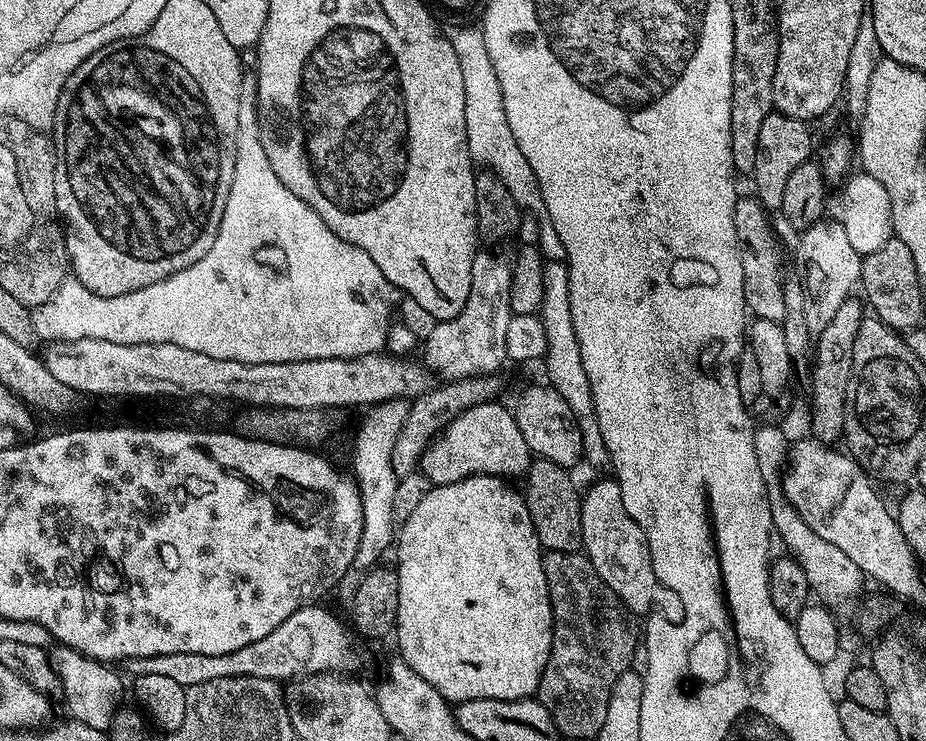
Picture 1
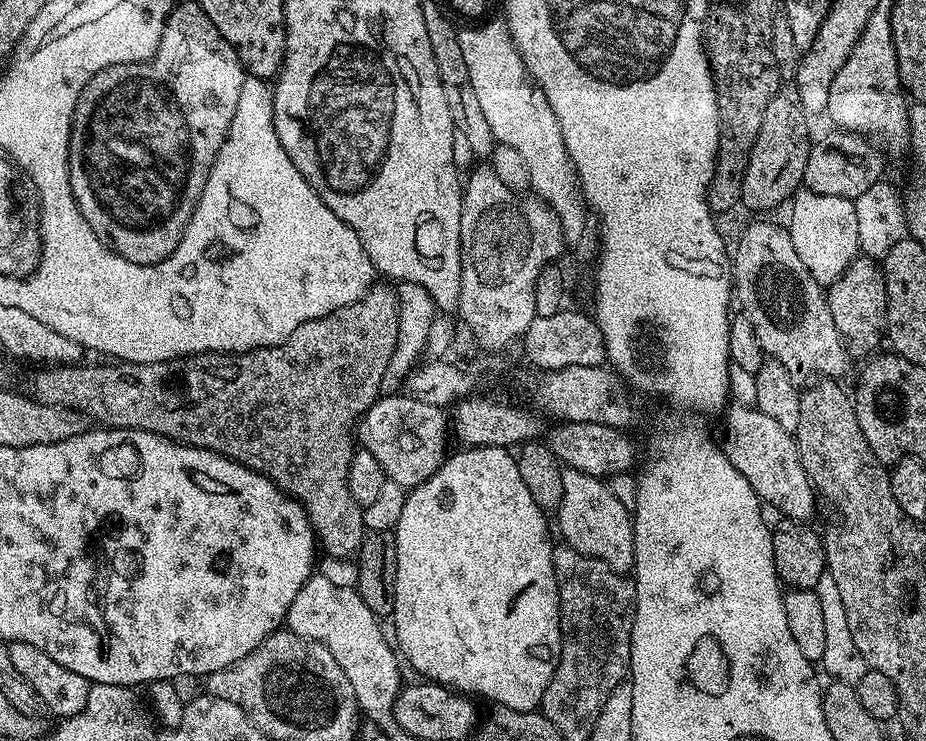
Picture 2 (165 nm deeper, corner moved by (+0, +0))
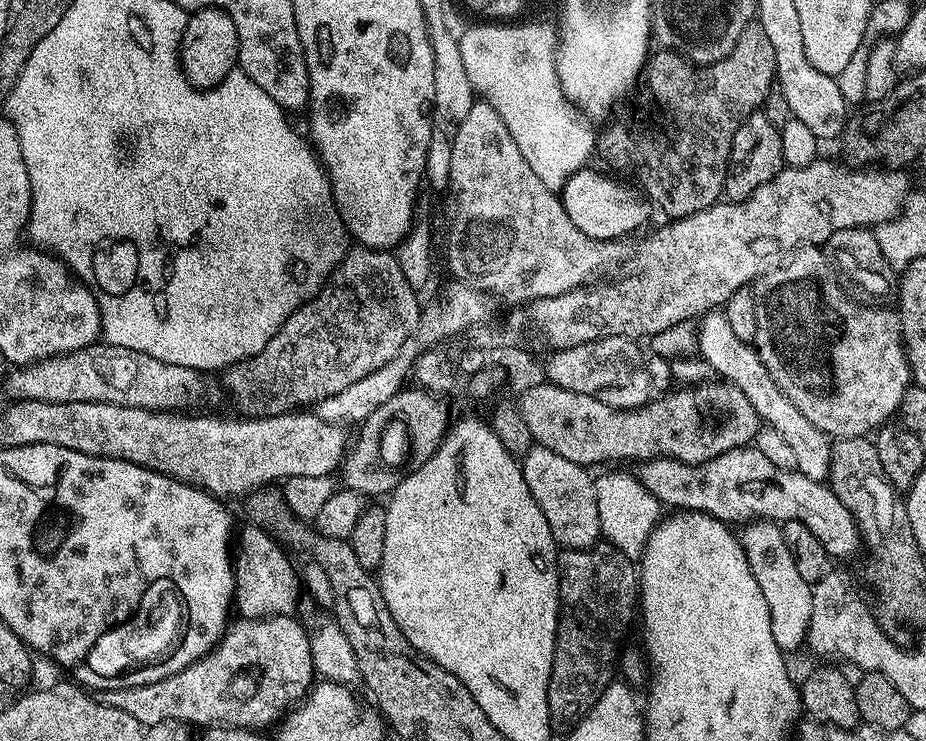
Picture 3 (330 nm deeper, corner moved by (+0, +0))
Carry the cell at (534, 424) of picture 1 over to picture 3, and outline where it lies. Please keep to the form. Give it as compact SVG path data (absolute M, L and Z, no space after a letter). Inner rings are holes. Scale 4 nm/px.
M755 446L726 450L701 464L687 464L673 456L655 456L635 469L634 475L661 505L672 510L706 512L723 520L751 522L797 520L822 542L829 557L852 556L861 551L860 528L827 483L795 470L782 470Z

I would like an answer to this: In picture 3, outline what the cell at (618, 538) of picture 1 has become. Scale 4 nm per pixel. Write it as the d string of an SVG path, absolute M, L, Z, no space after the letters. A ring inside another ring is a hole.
M533 443L531 450L522 457L522 467L526 486L530 486L530 494L534 494L534 502L546 514L546 522L550 522L550 534L556 539L561 549L595 548L601 539L599 524L598 498L596 496L597 481L585 465L569 462L562 454L554 454L554 450L546 450L546 446Z

